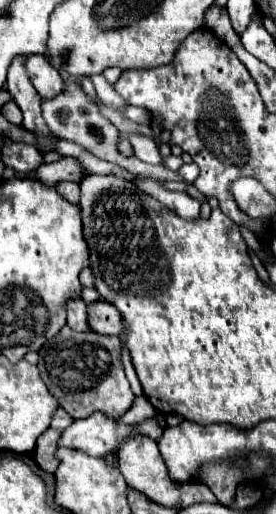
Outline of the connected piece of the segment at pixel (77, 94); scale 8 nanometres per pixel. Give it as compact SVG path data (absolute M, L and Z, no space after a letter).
M64 82L64 88L60 92L60 96L54 96L54 98L48 98L48 100L42 100L42 116L44 116L44 122L50 130L50 134L54 138L60 138L60 140L68 140L68 142L74 142L74 144L80 144L84 150L88 150L90 154L98 156L100 160L108 160L112 164L118 164L134 174L140 174L148 178L158 178L168 181L183 181L181 176L170 170L165 166L151 165L142 162L137 157L122 156L116 148L118 144L118 138L120 138L120 132L118 128L106 118L102 116L100 108L98 108L98 102L94 98L90 98L84 88L78 84L78 82Z

